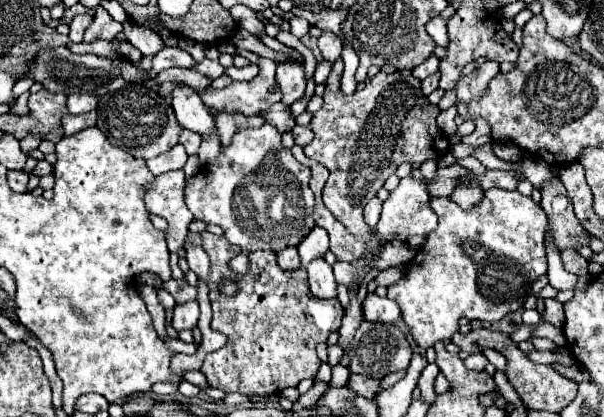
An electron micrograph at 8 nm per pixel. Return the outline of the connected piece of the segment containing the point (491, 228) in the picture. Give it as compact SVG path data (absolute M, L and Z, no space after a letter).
M488 189L482 203L470 211L458 207L450 197L432 197L430 205L438 215L438 227L426 237L422 249L412 259L410 271L406 271L396 285L388 287L388 299L400 305L402 317L422 349L432 347L436 341L450 339L458 331L460 317L494 323L518 311L526 297L532 295L532 283L546 273L544 231L548 217L532 197L518 191Z

